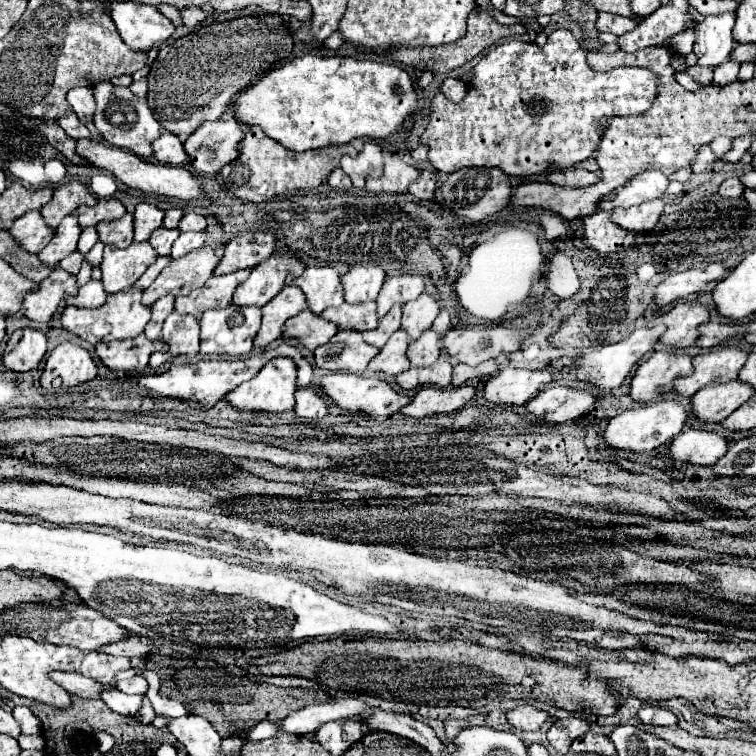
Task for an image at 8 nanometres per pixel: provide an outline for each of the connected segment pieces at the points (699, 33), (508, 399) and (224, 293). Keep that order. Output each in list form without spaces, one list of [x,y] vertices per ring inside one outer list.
[[[735,12],[707,14],[695,26],[695,46],[693,52],[701,66],[719,66],[729,60],[735,40],[731,30],[735,26]]]
[[[505,366],[485,384],[483,396],[493,404],[525,404],[553,380],[553,374],[543,370],[525,370]]]
[[[237,270],[225,276],[211,276],[205,286],[191,290],[187,296],[179,296],[175,300],[175,310],[181,314],[201,316],[209,308],[225,308],[231,304],[235,288],[249,278],[251,270]]]

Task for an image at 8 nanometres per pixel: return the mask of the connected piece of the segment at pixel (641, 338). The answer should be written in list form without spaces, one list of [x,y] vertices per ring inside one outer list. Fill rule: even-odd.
[[[641,326],[637,330],[631,332],[631,336],[627,336],[621,342],[615,344],[605,344],[601,348],[591,348],[585,352],[585,356],[577,362],[577,378],[589,386],[597,386],[601,390],[613,390],[617,386],[623,384],[623,380],[629,376],[631,368],[643,360],[645,356],[649,356],[659,342],[659,336],[665,332],[665,326]]]

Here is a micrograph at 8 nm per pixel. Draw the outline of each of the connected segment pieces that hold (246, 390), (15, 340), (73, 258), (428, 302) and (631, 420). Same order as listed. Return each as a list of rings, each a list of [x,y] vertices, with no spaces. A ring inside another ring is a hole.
[[[279,356],[279,358],[273,358],[273,362],[267,362],[257,372],[257,376],[239,384],[235,390],[231,390],[231,394],[227,394],[227,400],[233,408],[239,408],[239,410],[265,410],[265,412],[291,410],[295,406],[295,390],[297,390],[295,378],[297,378],[295,362],[287,356]]]
[[[19,328],[11,334],[3,352],[3,364],[15,372],[27,372],[39,366],[47,352],[47,338],[37,328]]]
[[[75,250],[71,256],[67,256],[63,262],[59,262],[59,266],[61,266],[63,270],[71,272],[71,274],[77,274],[79,268],[81,268],[81,260],[83,260],[83,254]]]
[[[423,292],[419,298],[415,298],[403,306],[401,328],[407,330],[411,340],[415,340],[415,338],[419,338],[419,334],[425,328],[429,328],[433,324],[433,320],[437,318],[439,312],[441,312],[439,300],[427,292]]]
[[[659,400],[653,404],[641,406],[641,408],[631,408],[609,420],[609,426],[605,430],[605,442],[611,448],[647,452],[647,450],[653,450],[653,448],[673,440],[685,428],[687,418],[689,418],[689,410],[677,400]]]

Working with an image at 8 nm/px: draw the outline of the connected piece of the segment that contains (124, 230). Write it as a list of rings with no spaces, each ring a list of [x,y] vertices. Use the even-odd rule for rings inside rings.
[[[125,214],[115,222],[99,222],[97,232],[101,242],[113,244],[117,248],[125,248],[133,242],[133,216]]]

